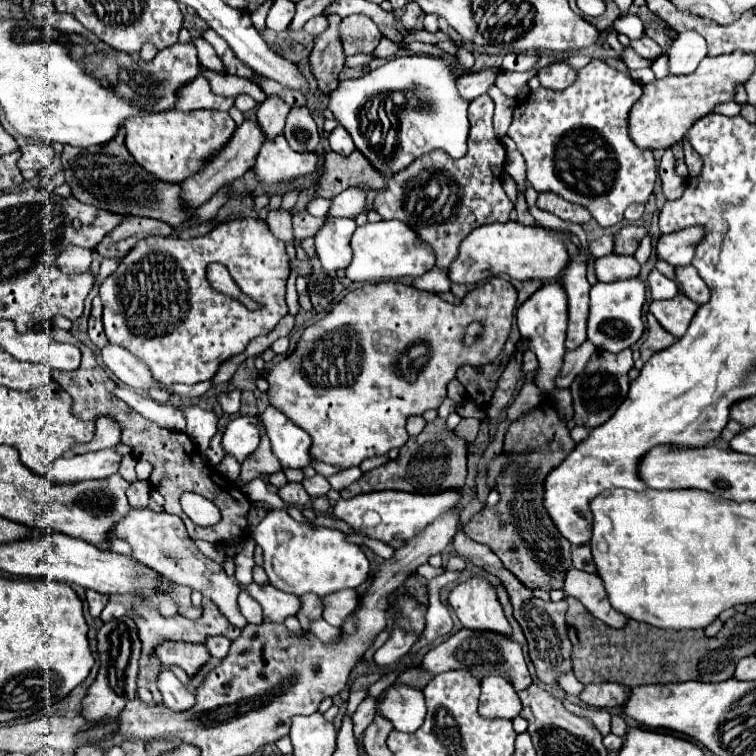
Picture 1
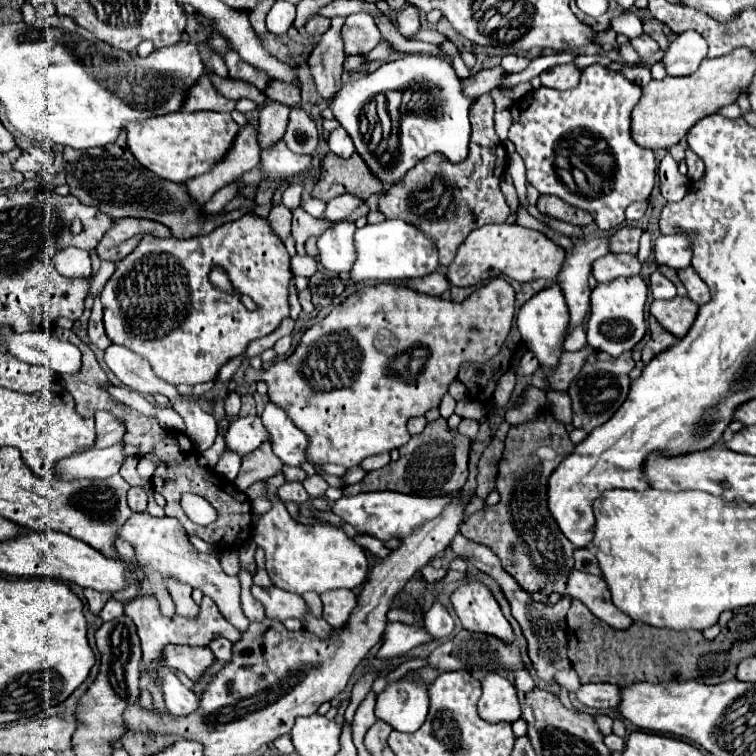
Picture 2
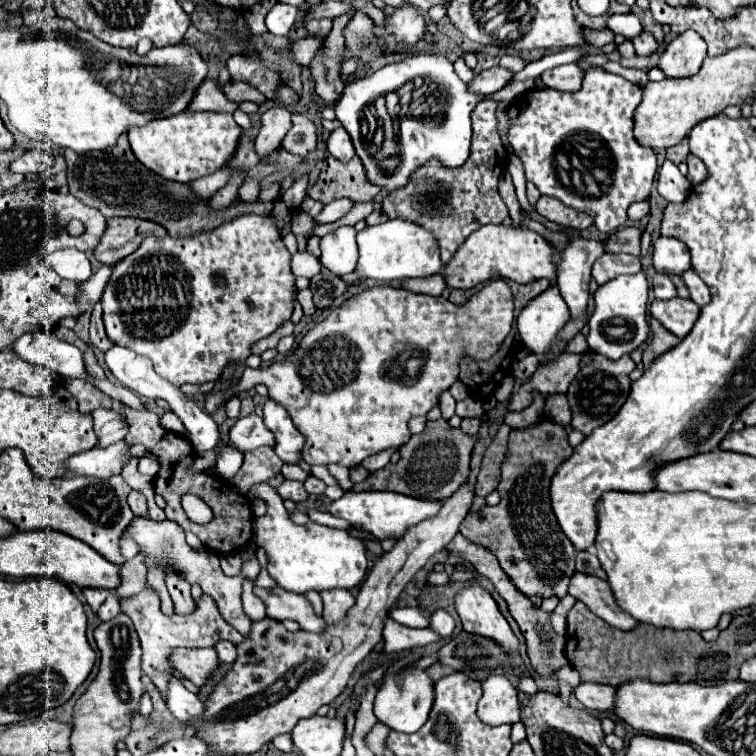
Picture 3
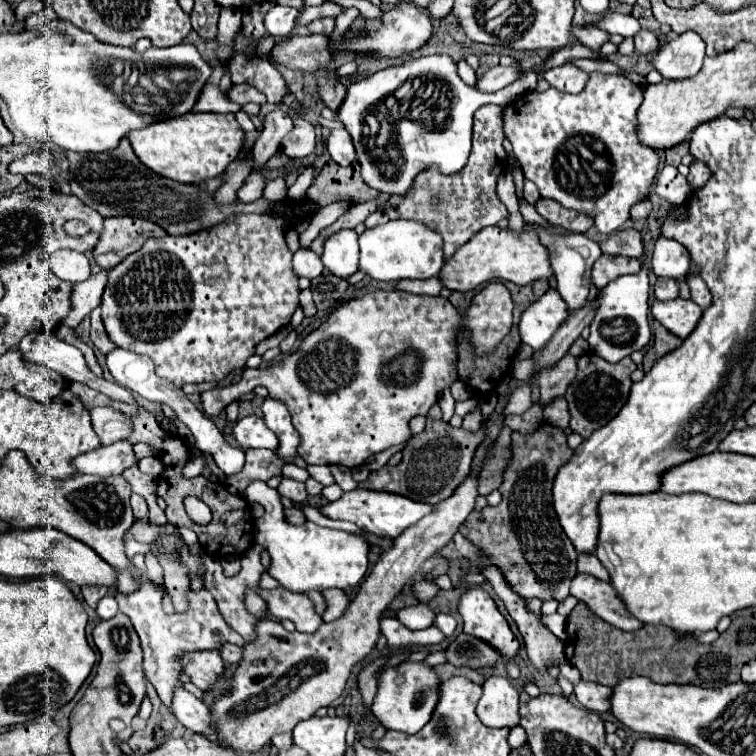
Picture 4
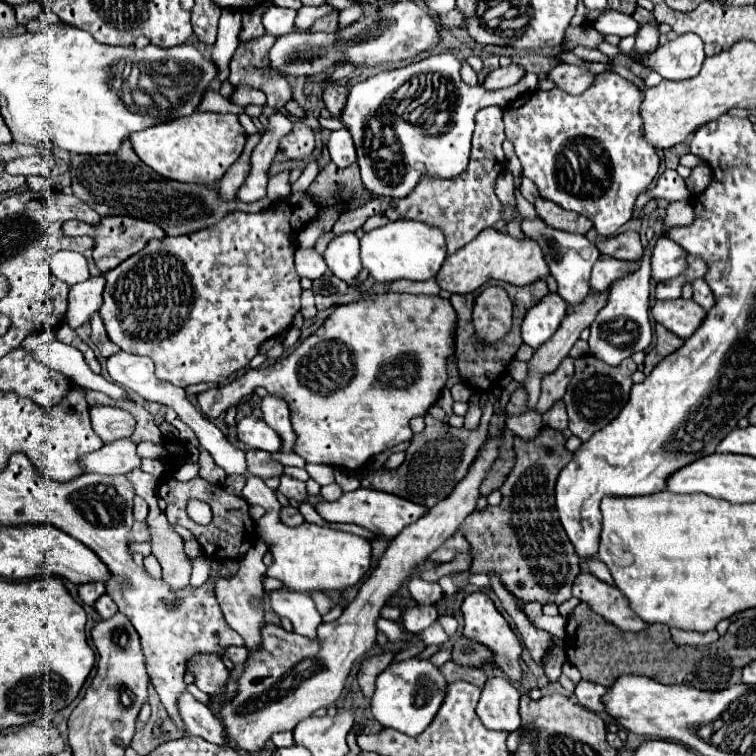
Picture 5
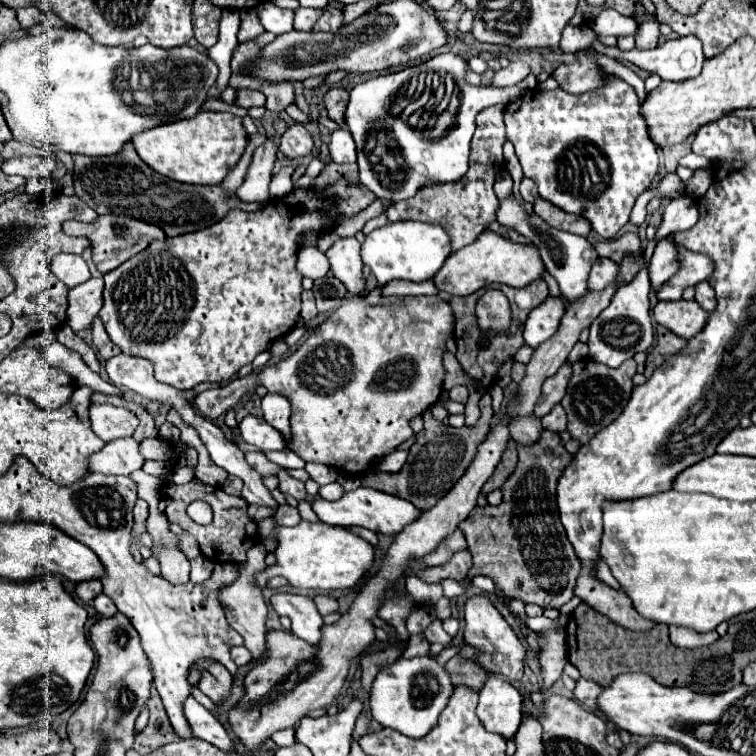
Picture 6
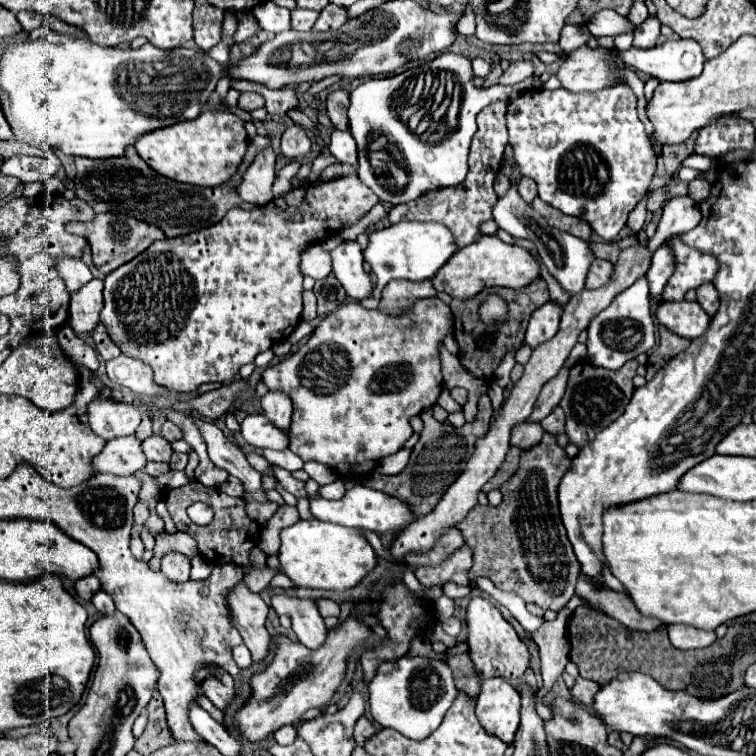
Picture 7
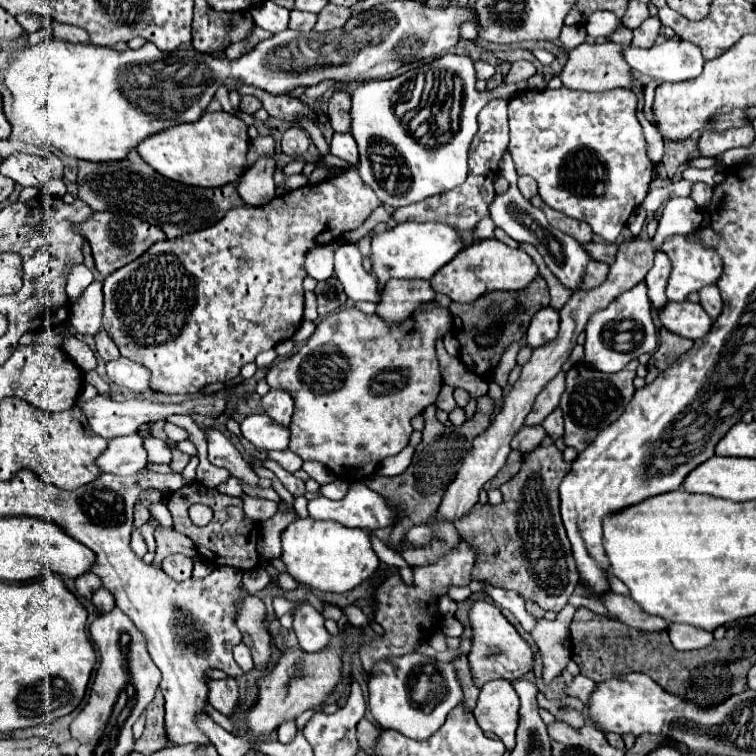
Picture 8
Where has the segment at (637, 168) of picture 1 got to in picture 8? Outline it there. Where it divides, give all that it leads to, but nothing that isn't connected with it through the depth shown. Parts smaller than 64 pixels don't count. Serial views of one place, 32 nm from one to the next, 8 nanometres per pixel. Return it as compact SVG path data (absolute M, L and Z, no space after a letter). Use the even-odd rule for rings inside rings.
M565 87L558 88L558 90L548 90L548 88L546 90L528 90L528 92L522 92L520 96L510 100L510 104L508 104L508 122L510 122L510 146L508 146L508 150L510 150L512 160L516 164L518 176L524 176L524 174L532 176L538 182L540 198L548 206L552 206L554 210L560 210L566 216L588 222L592 226L594 234L598 234L606 242L614 242L616 236L620 234L620 230L626 226L628 216L646 198L648 186L652 182L652 174L654 174L654 168L656 168L656 164L648 156L648 144L646 144L646 138L644 138L642 124L636 118L636 96L634 96L634 92L628 90L628 88L614 88L614 90L606 90L606 92L579 92Z

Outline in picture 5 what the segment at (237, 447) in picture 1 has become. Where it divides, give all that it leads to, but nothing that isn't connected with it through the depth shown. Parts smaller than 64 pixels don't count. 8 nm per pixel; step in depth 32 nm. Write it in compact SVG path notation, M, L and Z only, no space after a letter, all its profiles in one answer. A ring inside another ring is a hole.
M246 416L236 424L236 436L242 444L250 448L264 448L270 452L280 450L280 436L262 420L256 416Z

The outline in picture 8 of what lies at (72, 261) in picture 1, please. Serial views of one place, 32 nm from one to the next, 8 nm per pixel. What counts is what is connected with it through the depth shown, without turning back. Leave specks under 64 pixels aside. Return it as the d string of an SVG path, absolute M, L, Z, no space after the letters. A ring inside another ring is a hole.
M66 264L66 292L70 300L76 300L80 292L94 280L92 272L84 264Z

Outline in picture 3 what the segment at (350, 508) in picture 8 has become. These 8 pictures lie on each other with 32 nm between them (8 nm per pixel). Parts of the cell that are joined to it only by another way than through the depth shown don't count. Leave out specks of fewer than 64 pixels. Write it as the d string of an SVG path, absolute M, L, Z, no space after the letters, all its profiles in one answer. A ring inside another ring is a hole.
M346 492L340 500L328 504L328 512L334 516L340 516L354 524L358 530L368 532L376 536L378 540L386 538L400 538L404 536L414 524L420 524L426 518L436 516L442 508L442 500L420 500L420 498L410 498L398 492Z

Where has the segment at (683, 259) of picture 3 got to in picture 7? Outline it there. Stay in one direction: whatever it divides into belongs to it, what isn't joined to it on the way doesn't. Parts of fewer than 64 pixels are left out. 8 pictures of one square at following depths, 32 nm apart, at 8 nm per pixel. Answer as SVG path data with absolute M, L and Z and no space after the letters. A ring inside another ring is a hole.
M668 242L660 244L660 248L654 252L652 256L652 264L646 272L646 278L650 282L650 296L654 300L660 302L660 294L664 284L668 282L668 278L672 276L672 272L676 270L676 262L674 262L674 254L672 248L668 246Z

